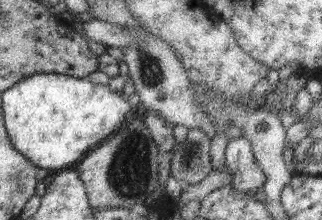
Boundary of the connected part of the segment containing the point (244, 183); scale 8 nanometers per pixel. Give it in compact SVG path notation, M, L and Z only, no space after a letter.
M245 137L229 139L225 149L224 167L233 174L233 189L245 194L253 194L253 192L261 190L263 185L265 185L265 181L267 181L265 173L256 165L251 149L252 144Z

